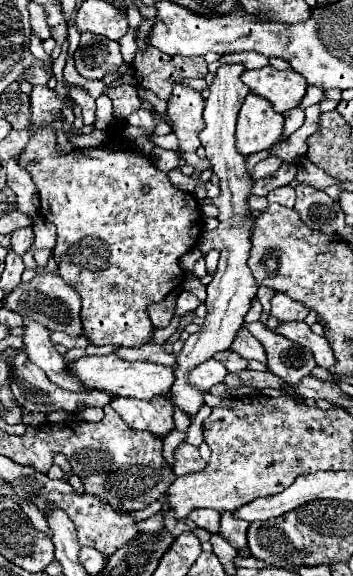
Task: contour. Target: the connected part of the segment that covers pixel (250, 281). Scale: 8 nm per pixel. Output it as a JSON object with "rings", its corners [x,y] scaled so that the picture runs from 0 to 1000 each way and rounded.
{"rings":[[[629,113],[606,134],[606,144],[595,148],[595,168],[584,172],[584,186],[578,186],[584,224],[567,231],[567,245],[584,259],[584,276],[601,283],[601,297],[623,307],[629,335],[618,345],[584,342],[572,347],[575,352],[606,354],[623,363],[623,373],[618,373],[623,391],[606,401],[578,401],[561,429],[578,439],[589,439],[595,432],[623,432],[623,453],[618,453],[612,477],[606,477],[601,491],[589,495],[589,516],[578,523],[584,540],[589,540],[589,547],[578,550],[578,568],[567,578],[538,582],[533,592],[521,595],[516,609],[504,613],[504,641],[499,641],[499,661],[487,668],[487,682],[493,682],[499,703],[516,707],[533,720],[561,717],[578,693],[572,693],[567,675],[544,675],[527,665],[521,648],[533,648],[533,641],[550,641],[555,634],[589,627],[606,613],[635,609],[657,599],[674,571],[691,561],[691,547],[708,536],[714,516],[725,512],[725,502],[731,502],[731,495],[697,460],[703,443],[708,443],[703,405],[714,394],[714,380],[691,380],[691,377],[697,377],[697,370],[708,370],[708,363],[697,356],[697,342],[708,339],[714,311],[697,304],[691,273],[680,273],[680,266],[669,266],[669,255],[663,255],[669,203],[674,203],[674,193],[680,193],[697,165],[703,165],[703,151],[680,141],[686,123],[691,123],[686,113]]]}

